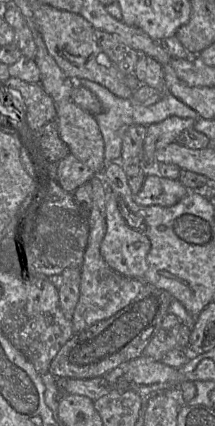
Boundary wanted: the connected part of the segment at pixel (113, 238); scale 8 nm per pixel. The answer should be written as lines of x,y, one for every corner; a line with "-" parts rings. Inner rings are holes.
108,187
105,220
106,232
100,246
102,257
119,274
143,279
147,271
150,240
144,233
127,225
114,193

